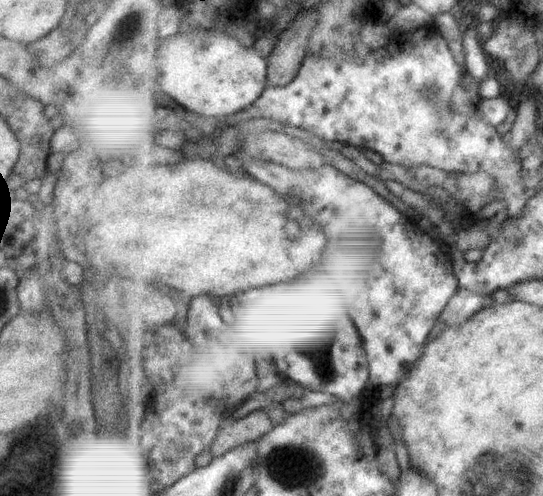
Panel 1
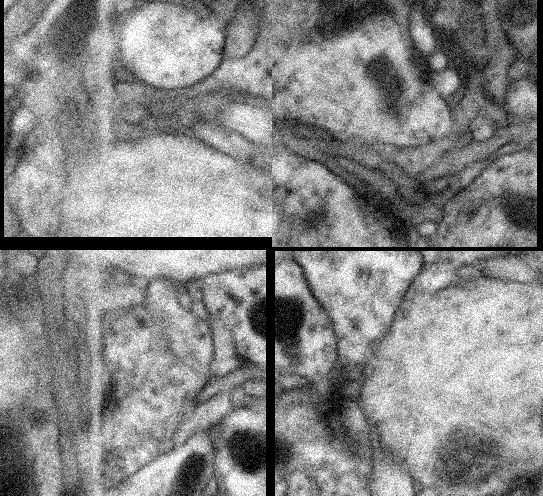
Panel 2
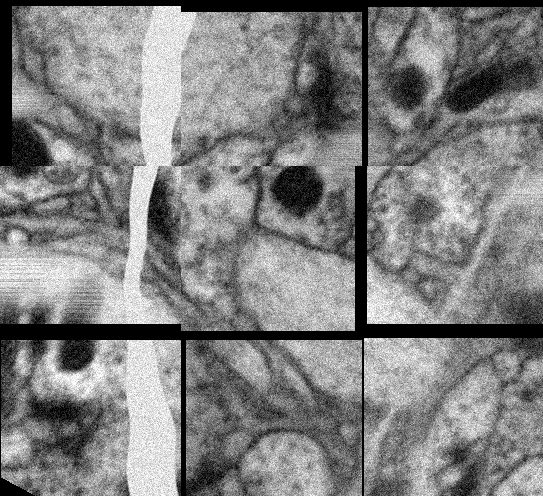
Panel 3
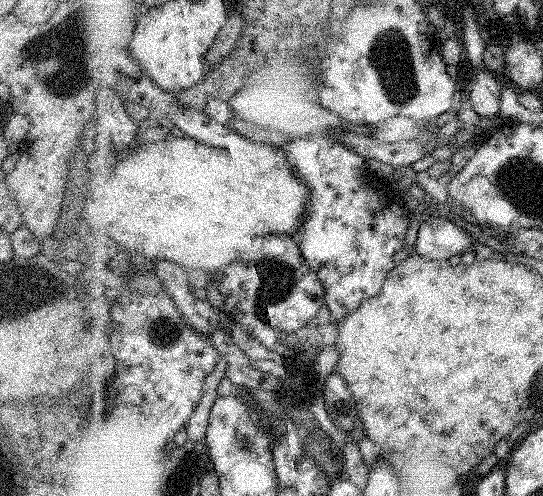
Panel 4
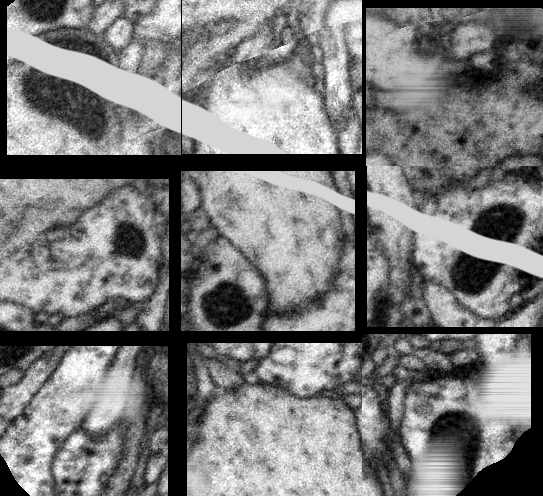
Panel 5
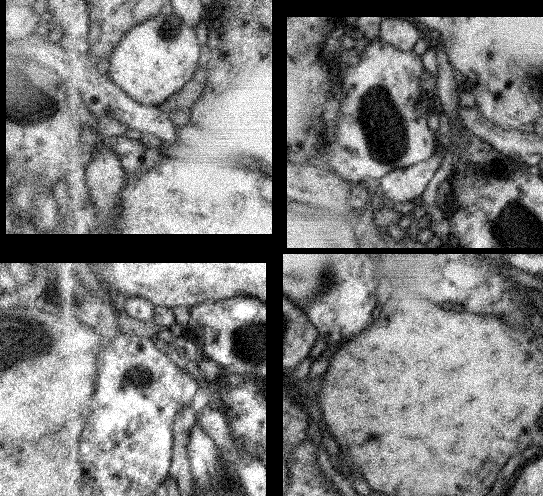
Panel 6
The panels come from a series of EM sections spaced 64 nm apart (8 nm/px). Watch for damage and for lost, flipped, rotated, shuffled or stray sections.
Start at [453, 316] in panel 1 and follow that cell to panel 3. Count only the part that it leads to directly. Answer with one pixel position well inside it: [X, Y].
[128, 153]

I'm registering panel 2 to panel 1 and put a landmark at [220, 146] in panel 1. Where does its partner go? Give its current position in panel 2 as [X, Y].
[180, 119]

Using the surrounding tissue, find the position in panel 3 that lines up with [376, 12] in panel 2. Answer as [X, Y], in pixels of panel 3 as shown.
[44, 408]

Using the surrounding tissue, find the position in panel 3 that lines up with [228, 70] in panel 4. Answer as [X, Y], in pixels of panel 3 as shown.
[257, 405]

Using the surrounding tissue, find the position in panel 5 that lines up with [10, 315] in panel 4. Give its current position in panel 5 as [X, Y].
[41, 97]

